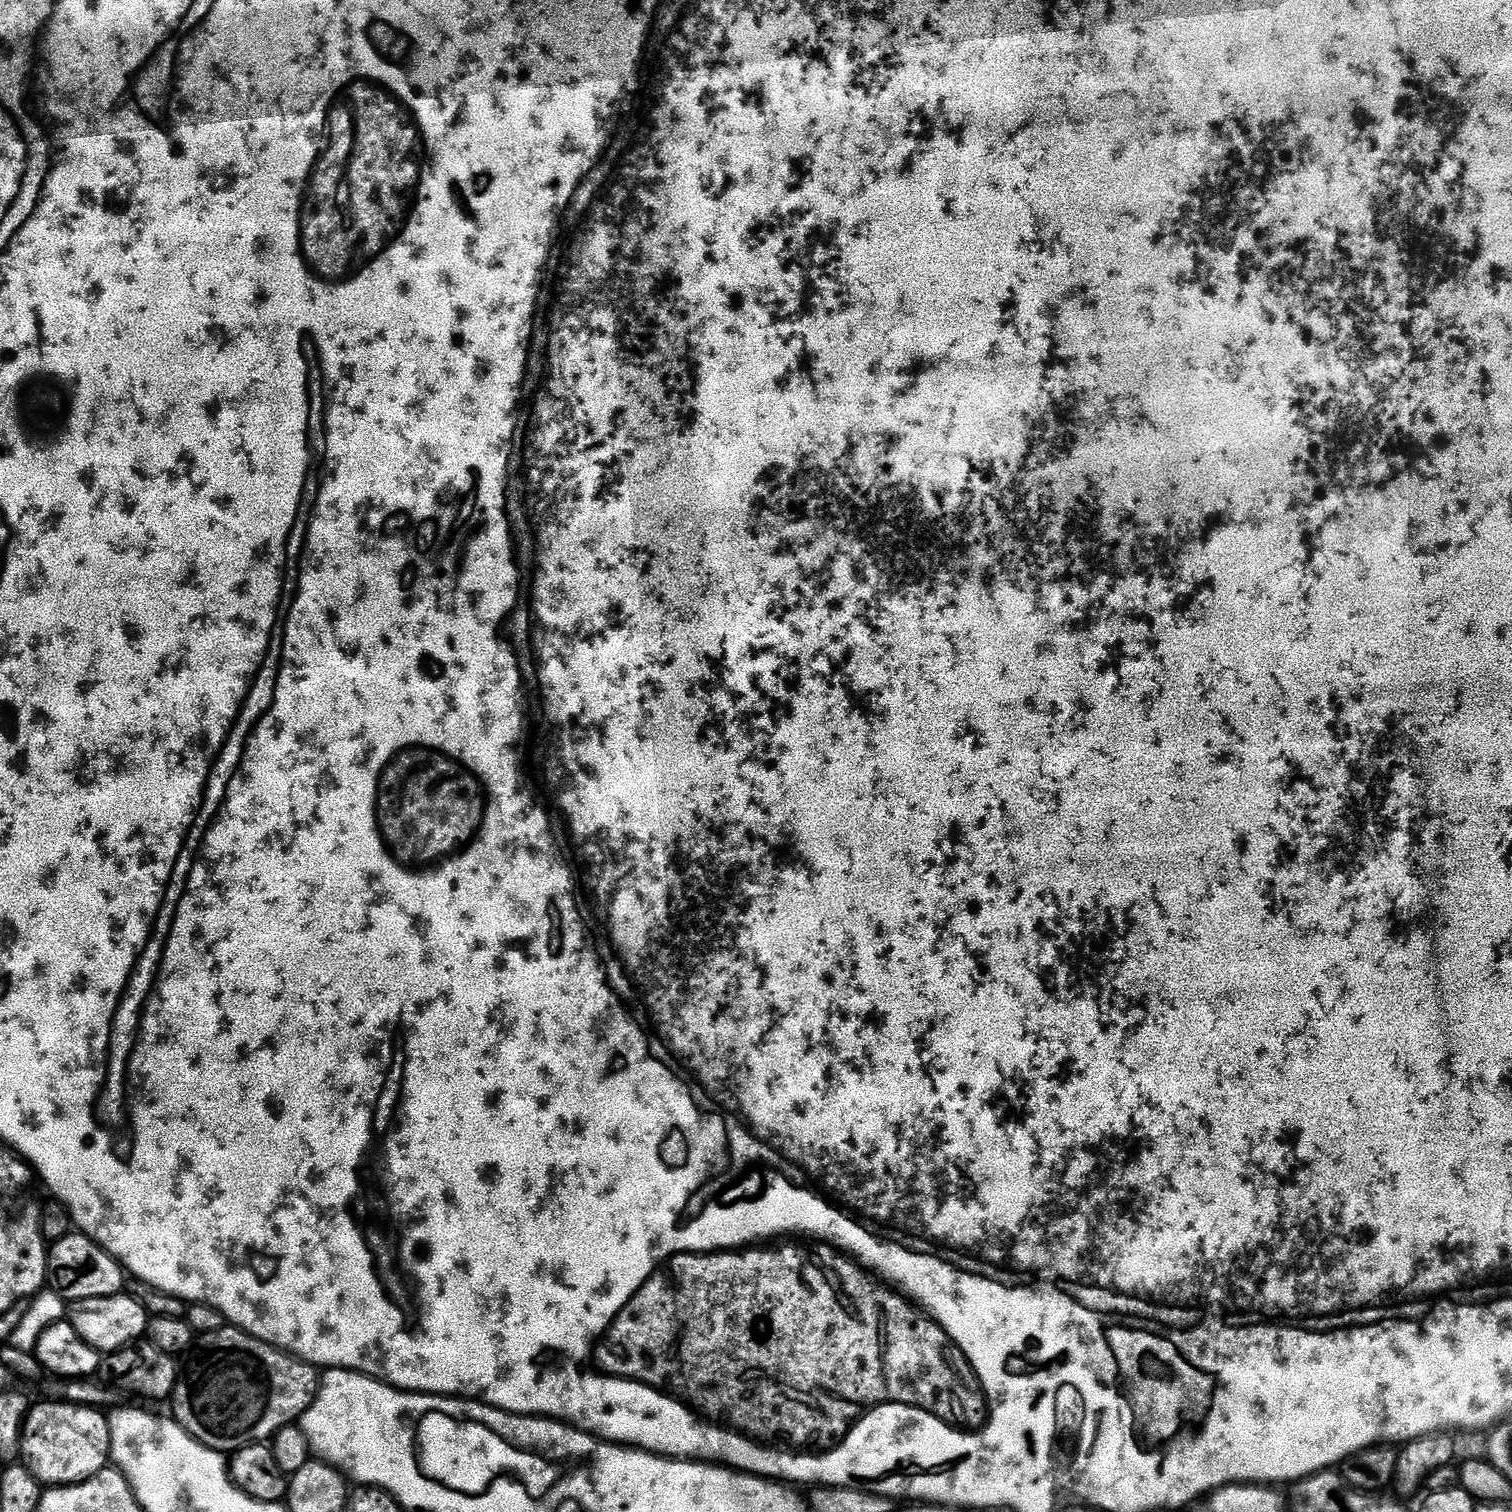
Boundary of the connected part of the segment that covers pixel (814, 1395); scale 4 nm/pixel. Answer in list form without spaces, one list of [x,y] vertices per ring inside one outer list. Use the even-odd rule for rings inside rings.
[[[820,1242],[815,1245],[817,1248],[799,1248],[796,1244],[788,1244],[785,1248],[768,1248],[772,1246],[756,1246],[751,1250],[721,1250],[719,1252],[682,1252],[679,1256],[671,1256],[669,1260],[665,1260],[663,1264],[657,1267],[656,1271],[652,1273],[652,1277],[641,1286],[641,1288],[634,1294],[634,1298],[630,1298],[630,1302],[624,1309],[618,1313],[614,1318],[612,1325],[608,1327],[608,1331],[604,1333],[602,1337],[602,1343],[595,1349],[594,1360],[597,1364],[599,1371],[609,1376],[620,1376],[623,1380],[629,1380],[630,1382],[638,1382],[639,1384],[645,1384],[650,1386],[653,1390],[663,1395],[669,1396],[673,1402],[678,1402],[682,1406],[686,1406],[686,1410],[691,1412],[692,1419],[696,1419],[697,1422],[704,1424],[705,1427],[710,1427],[716,1430],[716,1432],[727,1432],[729,1435],[734,1436],[736,1440],[746,1442],[747,1445],[753,1445],[757,1449],[761,1449],[763,1452],[773,1452],[773,1454],[781,1454],[783,1456],[808,1456],[808,1460],[824,1460],[824,1456],[832,1456],[832,1452],[841,1452],[852,1441],[854,1433],[857,1429],[863,1429],[867,1422],[873,1415],[880,1411],[880,1408],[893,1409],[898,1405],[894,1404],[894,1400],[884,1400],[882,1394],[870,1394],[870,1380],[876,1382],[876,1378],[880,1376],[880,1380],[884,1382],[884,1376],[880,1372],[880,1348],[882,1348],[882,1342],[890,1342],[892,1336],[896,1340],[898,1338],[906,1338],[908,1342],[916,1342],[916,1408],[926,1410],[930,1414],[934,1414],[942,1422],[946,1422],[952,1428],[958,1428],[961,1432],[976,1432],[979,1435],[988,1434],[990,1429],[996,1425],[996,1411],[997,1403],[994,1402],[994,1397],[991,1396],[980,1382],[980,1379],[976,1377],[976,1372],[972,1369],[972,1364],[964,1355],[964,1351],[959,1348],[952,1337],[946,1334],[946,1330],[942,1330],[942,1326],[938,1326],[935,1320],[931,1316],[925,1314],[917,1305],[913,1304],[911,1300],[905,1298],[899,1291],[893,1290],[889,1285],[881,1282],[873,1273],[869,1272],[866,1268],[861,1268],[855,1260],[849,1258],[847,1255],[841,1254],[837,1249],[833,1248],[831,1244],[827,1242]]]

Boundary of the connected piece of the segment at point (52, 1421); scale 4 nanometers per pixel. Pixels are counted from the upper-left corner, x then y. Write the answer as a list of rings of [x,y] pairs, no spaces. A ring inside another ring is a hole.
[[[52,1400],[49,1404],[33,1403],[28,1410],[28,1416],[24,1419],[24,1433],[20,1435],[20,1451],[23,1463],[28,1465],[44,1486],[63,1486],[66,1484],[80,1484],[89,1480],[91,1476],[97,1476],[110,1464],[112,1450],[112,1431],[108,1425],[108,1416],[100,1413],[101,1409],[87,1404],[74,1404]]]

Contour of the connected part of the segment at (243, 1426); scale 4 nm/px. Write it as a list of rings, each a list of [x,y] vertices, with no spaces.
[[[226,1326],[222,1330],[211,1332],[208,1336],[200,1336],[198,1343],[187,1353],[186,1358],[188,1358],[188,1361],[185,1364],[183,1361],[182,1371],[179,1373],[176,1382],[176,1390],[170,1397],[170,1405],[172,1404],[173,1410],[176,1411],[174,1419],[177,1424],[183,1425],[184,1429],[195,1440],[202,1442],[216,1452],[231,1454],[240,1448],[245,1448],[248,1444],[271,1441],[278,1430],[282,1430],[288,1424],[297,1423],[303,1417],[305,1410],[314,1402],[316,1392],[320,1389],[321,1373],[313,1365],[306,1363],[304,1360],[297,1360],[295,1356],[289,1356],[287,1352],[282,1352],[280,1349],[254,1338],[249,1332],[243,1332],[241,1328]]]

